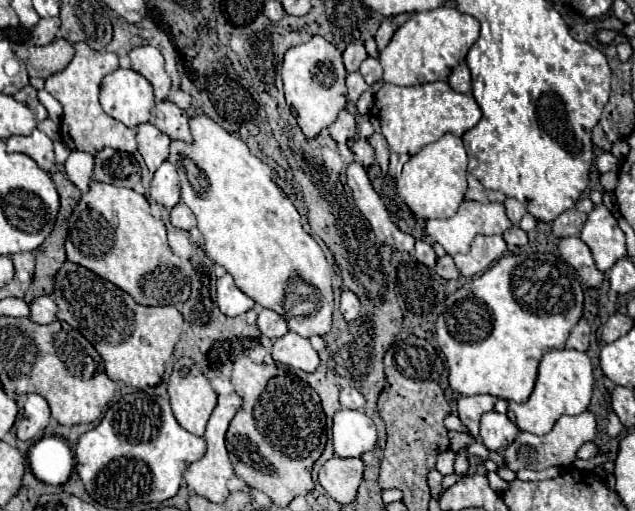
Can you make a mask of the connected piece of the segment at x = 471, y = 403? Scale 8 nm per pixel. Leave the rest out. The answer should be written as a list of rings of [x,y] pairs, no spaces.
[[[479,394],[479,396],[461,396],[459,398],[459,418],[469,428],[471,436],[479,434],[479,418],[481,414],[493,410],[495,396],[491,394]]]

